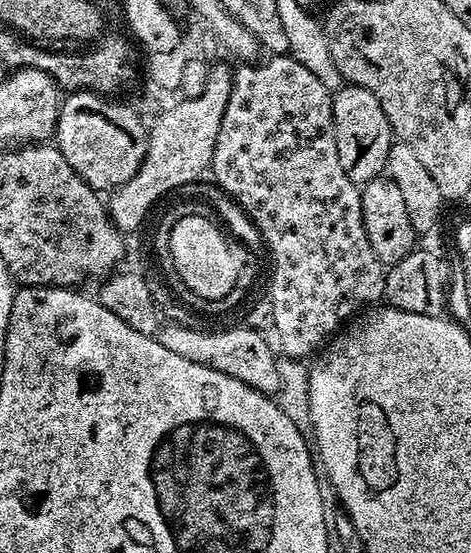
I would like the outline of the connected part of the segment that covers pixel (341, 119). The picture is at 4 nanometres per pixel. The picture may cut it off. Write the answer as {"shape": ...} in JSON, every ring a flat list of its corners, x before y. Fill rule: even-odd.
{"shape":[[342,86,333,95,333,120,337,126,339,157,343,161,343,169,348,173,349,180,364,185,382,178,389,165,389,154,395,136,379,97,362,87]]}

